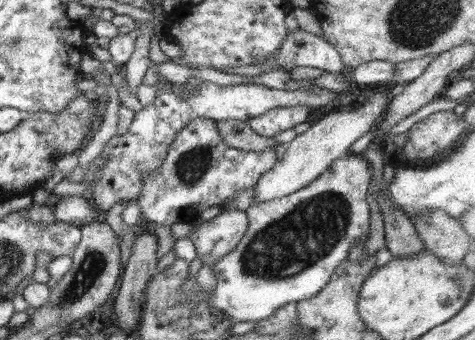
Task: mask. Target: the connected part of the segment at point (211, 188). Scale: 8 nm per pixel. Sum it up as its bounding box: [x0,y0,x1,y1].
[135,117,276,227]

